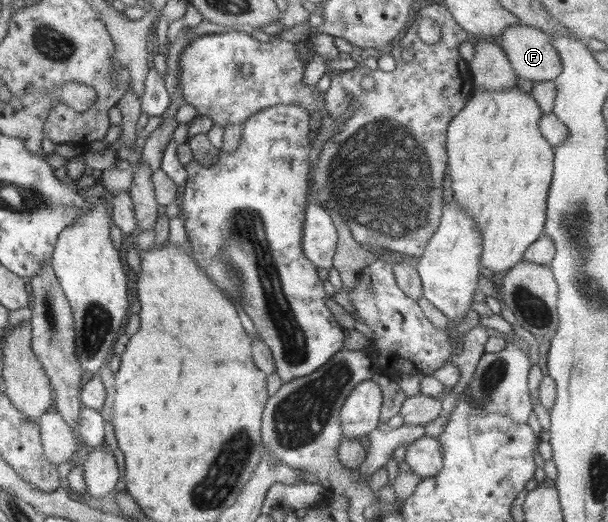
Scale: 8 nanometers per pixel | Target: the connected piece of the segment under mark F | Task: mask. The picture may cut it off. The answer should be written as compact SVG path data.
M522 23L507 26L498 40L517 76L532 82L553 81L563 69L562 61L547 33Z

